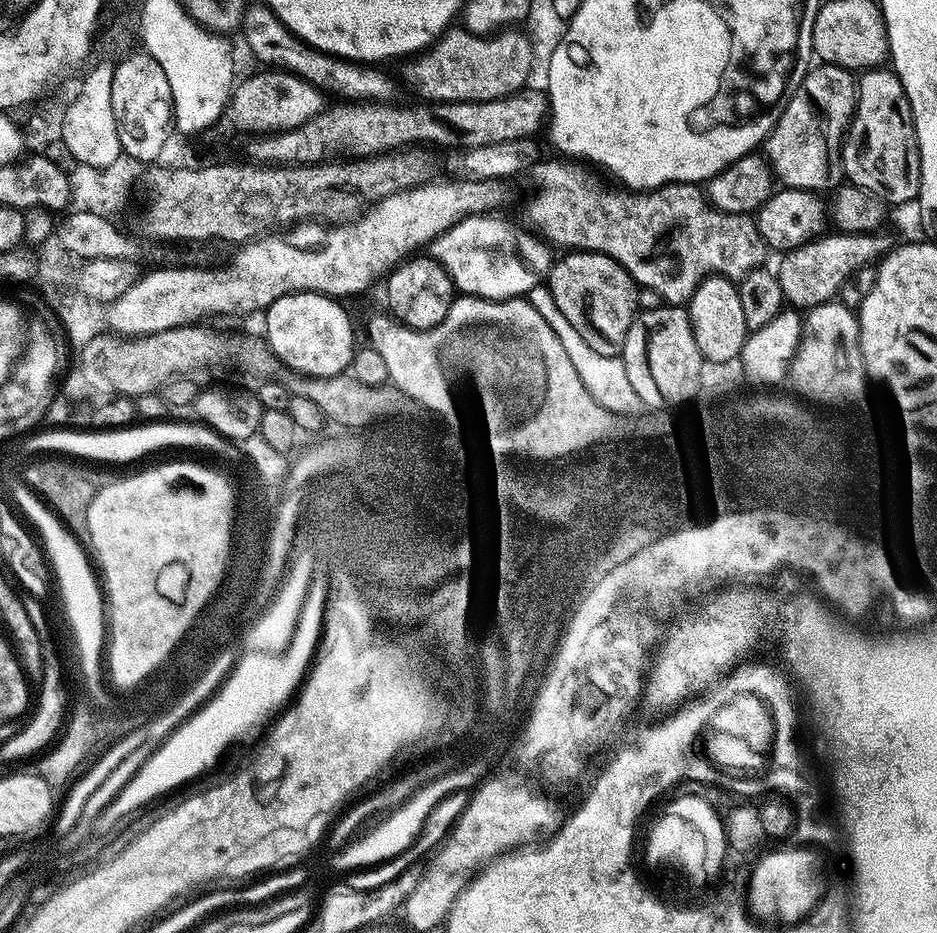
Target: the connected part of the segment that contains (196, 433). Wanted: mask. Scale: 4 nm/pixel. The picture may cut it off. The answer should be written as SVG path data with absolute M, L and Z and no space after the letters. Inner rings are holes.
M171 420L142 422L139 424L130 424L125 427L97 430L48 428L45 429L46 432L42 430L34 432L32 447L38 444L40 454L50 454L53 453L50 451L58 450L84 460L98 460L100 462L114 462L116 464L124 464L138 460L162 448L180 450L186 444L210 446L210 448L214 448L214 450L221 450L226 456L232 455L233 450L236 449L233 441L226 439L206 425L198 422L188 424L186 422L170 421Z

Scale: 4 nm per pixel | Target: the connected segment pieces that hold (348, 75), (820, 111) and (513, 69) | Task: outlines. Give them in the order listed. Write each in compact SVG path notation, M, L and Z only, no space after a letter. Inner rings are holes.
M253 3L244 14L244 23L242 33L248 39L248 48L261 60L261 65L275 66L277 69L285 72L293 72L295 76L301 76L306 82L310 82L314 87L319 88L325 94L337 92L338 97L345 98L350 102L371 102L373 104L393 103L399 94L400 88L396 85L396 80L388 72L383 72L383 67L370 64L357 64L354 60L341 60L339 56L332 56L329 52L320 52L317 48L311 48L309 44L298 39L287 26L282 23L277 16L272 13L271 8L263 3Z
M820 62L808 69L808 73L804 75L804 81L790 98L786 110L782 110L778 122L762 145L762 152L772 170L772 175L783 187L801 188L817 194L823 193L823 188L835 190L840 187L845 179L840 149L844 143L849 123L856 111L857 83L857 77L847 68Z
M463 26L449 27L423 55L411 61L413 64L405 70L404 76L424 94L423 99L428 102L461 104L462 102L490 102L498 98L506 98L510 94L521 91L529 83L534 67L529 33L516 31L520 30L500 30L493 36L475 36Z

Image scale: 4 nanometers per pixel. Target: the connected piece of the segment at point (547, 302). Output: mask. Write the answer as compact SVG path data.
M538 283L526 295L526 299L542 314L542 318L550 324L550 329L554 330L554 334L562 342L562 346L566 348L567 354L570 356L574 369L578 372L578 377L586 386L586 390L594 398L594 402L598 402L607 411L617 414L625 414L624 412L632 412L635 408L641 407L638 394L634 394L634 386L630 386L630 377L626 374L626 366L620 356L607 356L606 354L598 354L592 349L582 338L582 334L578 334L578 330L574 330L573 324L566 319L566 314L562 314L562 310L558 310L558 302L554 302L554 294L550 294L550 290L543 283Z

